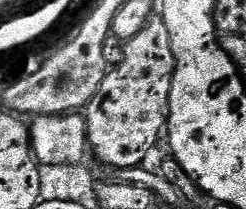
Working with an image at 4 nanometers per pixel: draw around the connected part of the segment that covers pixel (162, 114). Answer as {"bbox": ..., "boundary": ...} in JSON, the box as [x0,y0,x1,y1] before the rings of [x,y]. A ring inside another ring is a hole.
{"bbox":[84,19,176,171],"boundary":[[[161,19],[150,21],[140,35],[125,42],[123,49],[122,62],[107,72],[100,91],[92,95],[84,110],[93,156],[111,165],[114,171],[141,166],[159,148],[158,140],[163,140],[170,116],[176,67],[170,32]]]}

